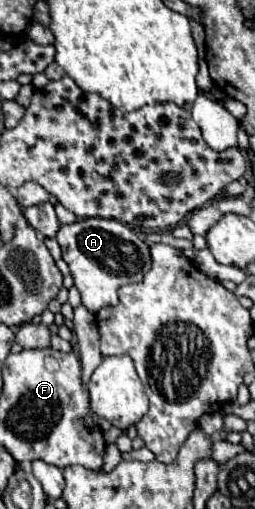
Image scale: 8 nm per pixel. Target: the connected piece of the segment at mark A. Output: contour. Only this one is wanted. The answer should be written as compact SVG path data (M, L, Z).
M82 218L74 224L60 226L56 240L74 278L74 286L82 296L82 306L90 314L96 314L100 308L114 306L114 302L118 302L118 288L142 282L144 274L150 270L150 246L142 242L130 226L118 220Z

